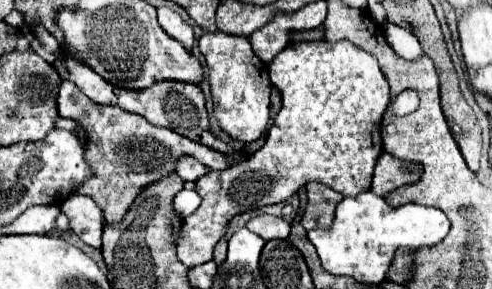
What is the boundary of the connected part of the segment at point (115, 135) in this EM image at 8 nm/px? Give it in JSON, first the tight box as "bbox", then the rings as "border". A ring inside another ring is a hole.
{"bbox":[57,81,227,225],"border":[[[61,81],[57,103],[59,103],[59,115],[67,119],[75,119],[87,133],[85,159],[91,167],[93,177],[87,179],[83,187],[75,189],[75,193],[89,195],[101,207],[103,219],[109,225],[117,225],[125,217],[125,211],[129,211],[133,199],[145,187],[173,173],[179,157],[191,155],[213,171],[221,171],[227,167],[225,155],[221,153],[217,155],[217,151],[203,147],[167,127],[157,127],[149,123],[145,117],[123,111],[117,105],[93,103],[81,89],[77,89],[69,81]]]}

